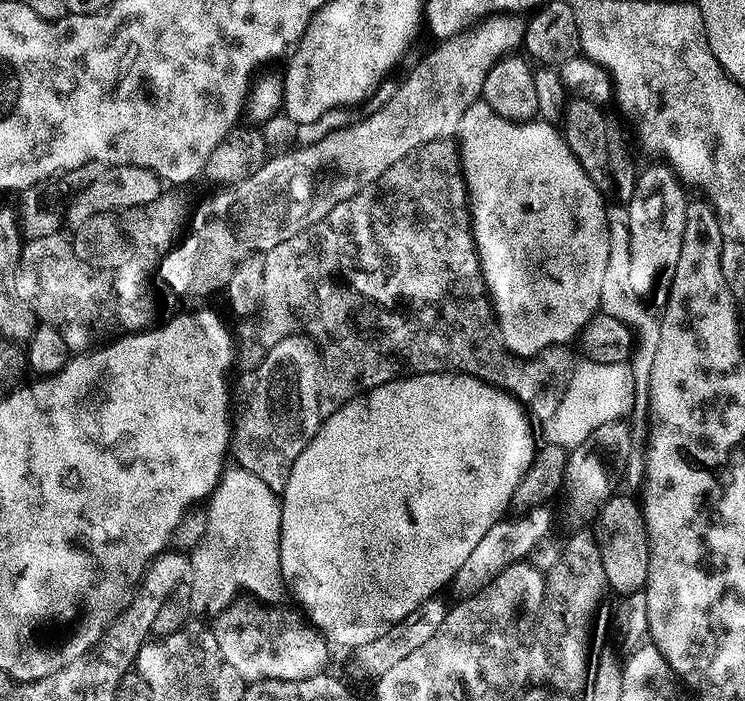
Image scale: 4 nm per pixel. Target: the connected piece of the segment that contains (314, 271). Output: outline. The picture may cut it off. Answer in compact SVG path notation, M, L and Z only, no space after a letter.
M448 138L430 140L405 154L401 160L394 161L372 182L373 184L358 189L353 196L351 193L345 195L344 199L336 201L324 216L305 224L301 232L294 234L294 238L286 238L286 242L278 242L278 246L263 253L262 275L259 277L262 282L262 296L258 315L255 318L244 318L239 321L238 362L240 358L241 369L247 370L260 365L270 346L274 346L274 342L286 336L303 334L314 341L322 361L323 379L329 380L333 390L340 392L341 401L352 400L358 395L369 392L374 386L397 380L400 376L417 376L427 372L465 372L515 394L527 405L537 421L538 419L540 422L551 421L560 396L572 375L574 361L564 356L565 349L560 346L545 348L535 358L521 358L504 345L504 340L500 336L500 325L496 323L496 313L484 287L484 274L480 271L480 255L476 253L476 237L472 235L468 186L464 183L464 169L460 166L459 147Z

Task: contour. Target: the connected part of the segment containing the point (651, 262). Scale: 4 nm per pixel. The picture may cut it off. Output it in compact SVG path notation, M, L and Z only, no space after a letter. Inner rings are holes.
M656 164L654 168L648 168L639 173L636 178L636 185L634 186L633 196L630 197L626 203L626 209L628 209L628 216L626 216L626 223L629 230L629 244L626 251L626 288L631 295L637 298L644 298L644 295L651 290L656 284L656 279L659 278L660 272L667 273L678 262L678 254L682 254L682 230L686 230L686 210L689 206L689 201L684 200L685 187L680 184L676 179L675 173L671 169L665 168L663 165Z

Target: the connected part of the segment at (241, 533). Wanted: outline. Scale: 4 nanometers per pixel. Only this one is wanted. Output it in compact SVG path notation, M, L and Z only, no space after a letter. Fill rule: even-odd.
M225 467L206 500L204 533L190 552L190 584L196 596L212 596L224 587L245 588L260 602L276 602L286 592L280 574L280 496L250 470Z

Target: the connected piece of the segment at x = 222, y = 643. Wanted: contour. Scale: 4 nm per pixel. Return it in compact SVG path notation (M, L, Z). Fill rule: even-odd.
M244 599L222 609L212 624L219 659L234 666L244 680L305 680L321 675L329 667L329 641L299 611Z

